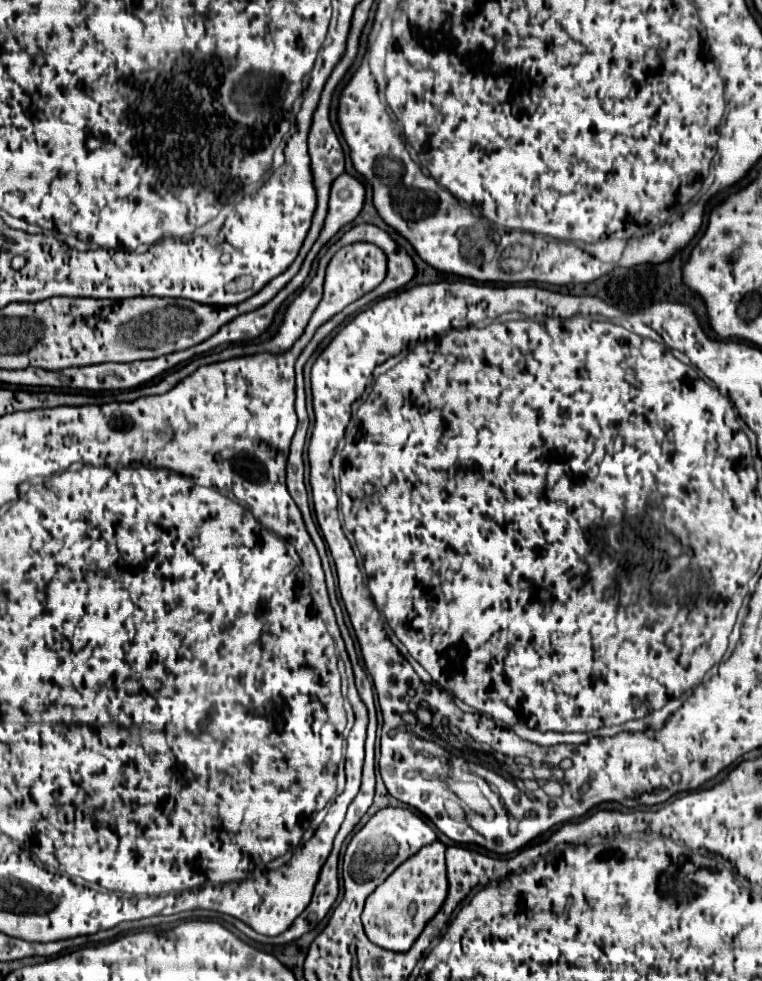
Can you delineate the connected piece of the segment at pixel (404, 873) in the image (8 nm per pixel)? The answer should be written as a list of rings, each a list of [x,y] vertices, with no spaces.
[[[432,842],[418,854],[402,862],[366,900],[362,924],[366,936],[380,948],[390,952],[408,952],[424,926],[436,916],[448,896],[448,880],[444,866],[444,844]]]

